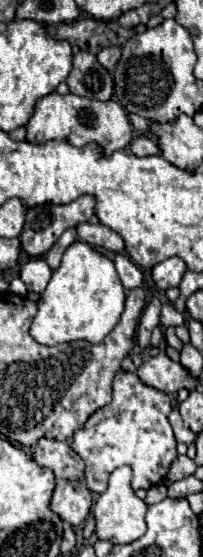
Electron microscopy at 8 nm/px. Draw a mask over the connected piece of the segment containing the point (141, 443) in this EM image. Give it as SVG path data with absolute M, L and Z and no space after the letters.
M120 370L116 374L112 402L96 410L88 422L74 432L72 448L86 462L86 484L90 492L102 494L108 486L110 472L124 464L134 470L134 490L148 490L166 476L166 470L170 470L172 460L178 456L176 438L168 422L170 408L170 398L164 392L146 386L134 372Z

